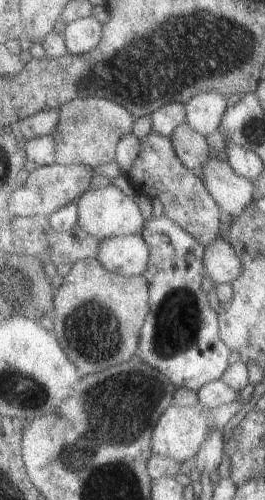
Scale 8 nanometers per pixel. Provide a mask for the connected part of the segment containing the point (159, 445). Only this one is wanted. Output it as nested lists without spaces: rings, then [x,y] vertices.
[[[240,400],[233,401],[233,403],[227,403],[214,409],[204,407],[200,405],[193,406],[181,406],[172,404],[164,415],[161,415],[161,419],[154,428],[152,435],[152,451],[153,454],[163,455],[177,461],[177,463],[185,463],[189,459],[197,456],[201,449],[201,445],[209,439],[209,435],[215,431],[215,429],[225,429],[225,425],[235,417],[236,413],[241,411]]]

